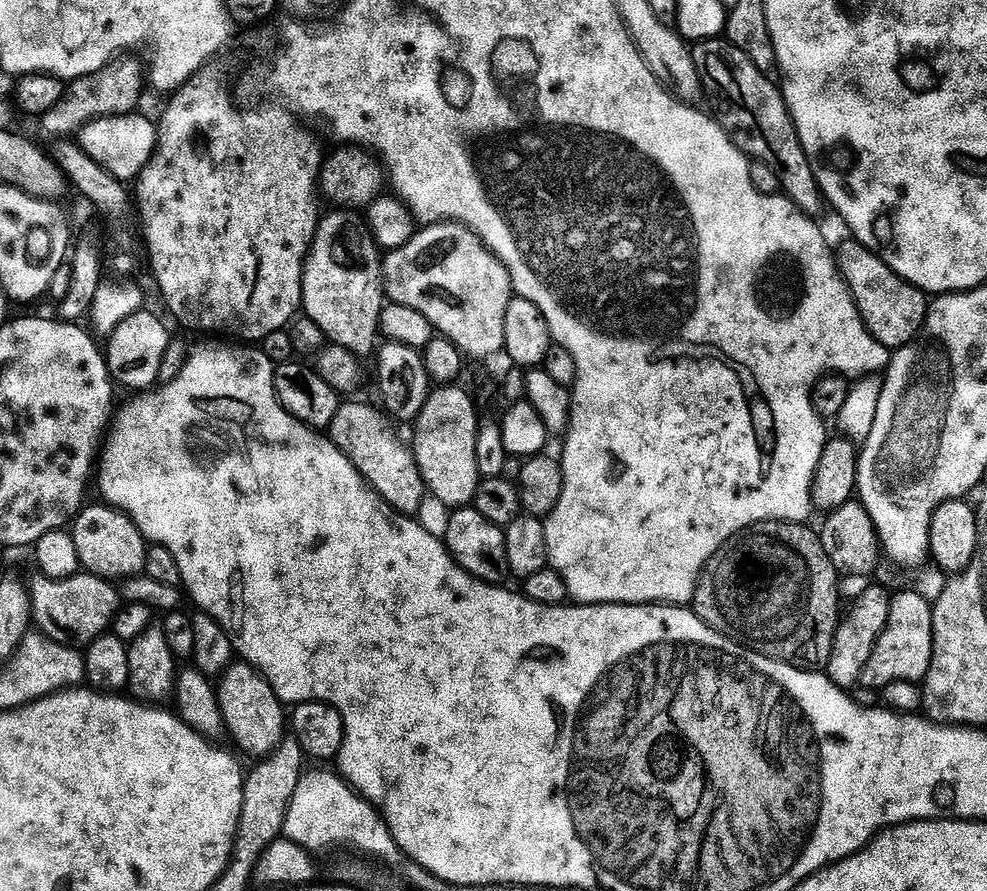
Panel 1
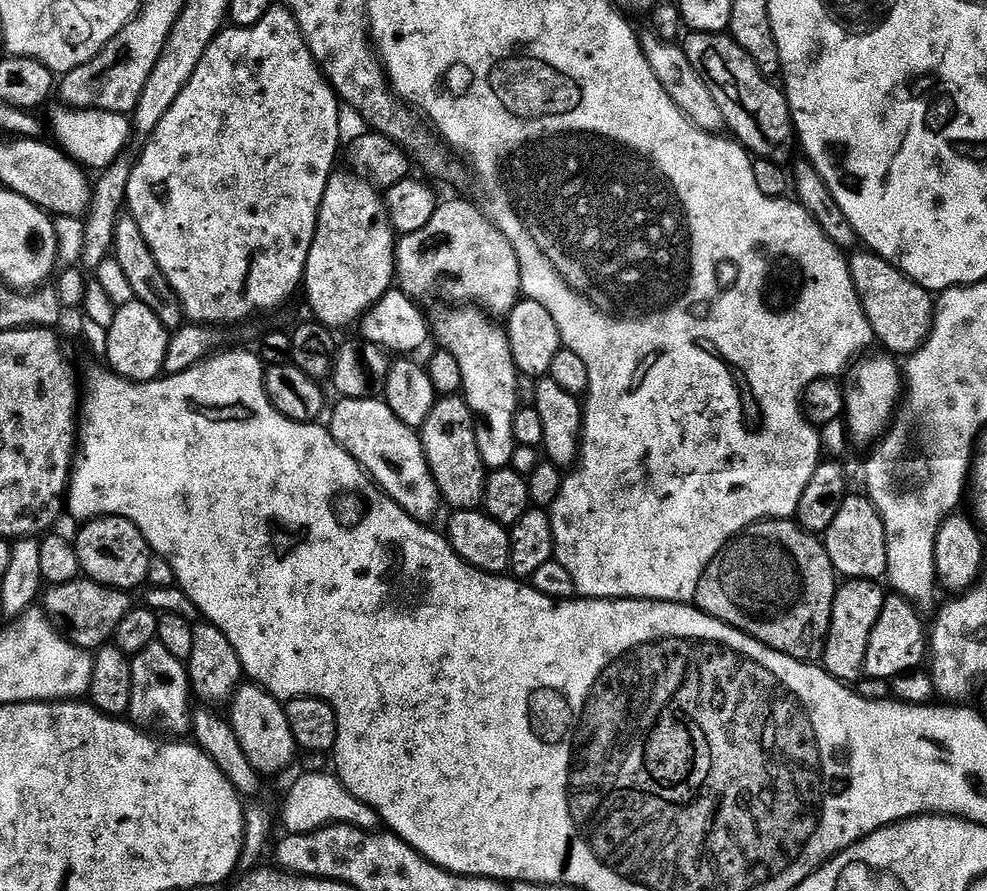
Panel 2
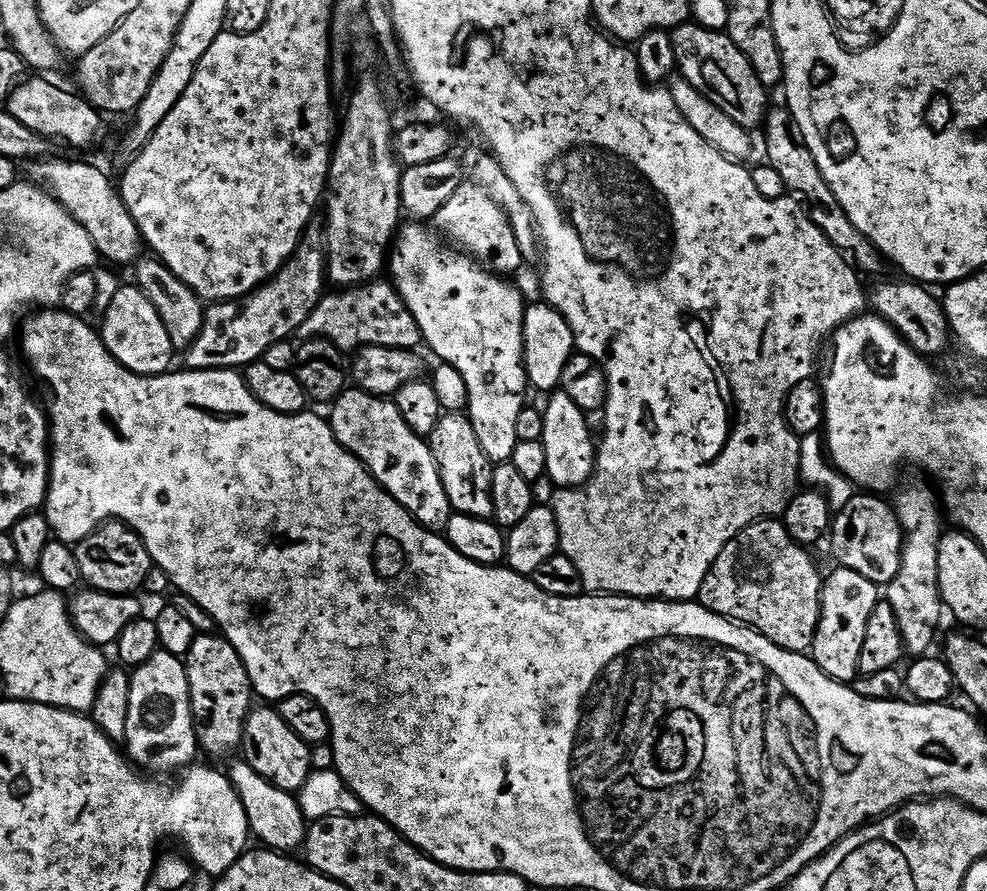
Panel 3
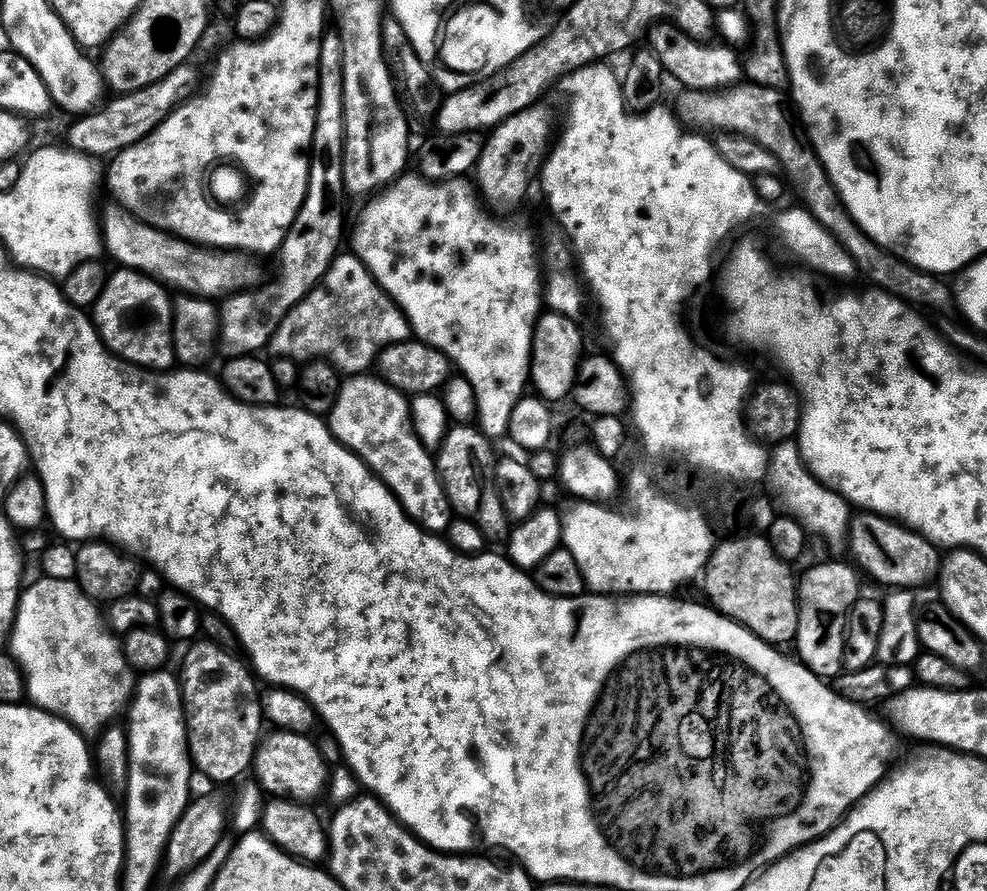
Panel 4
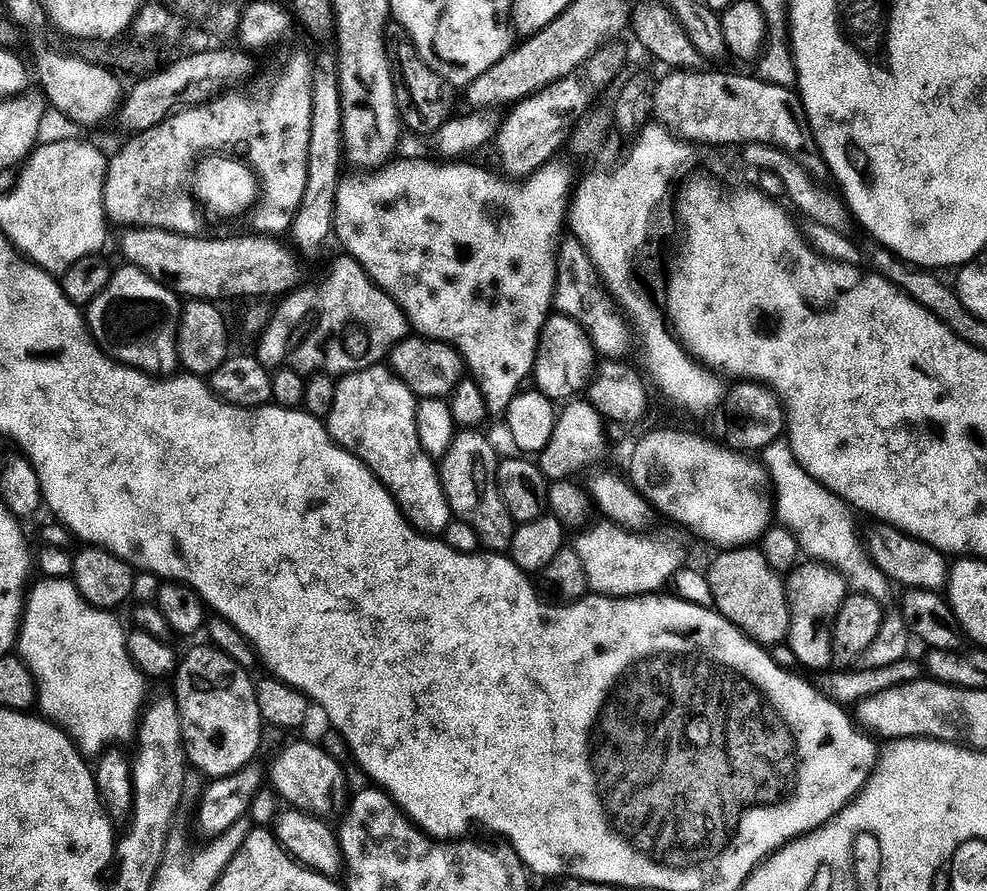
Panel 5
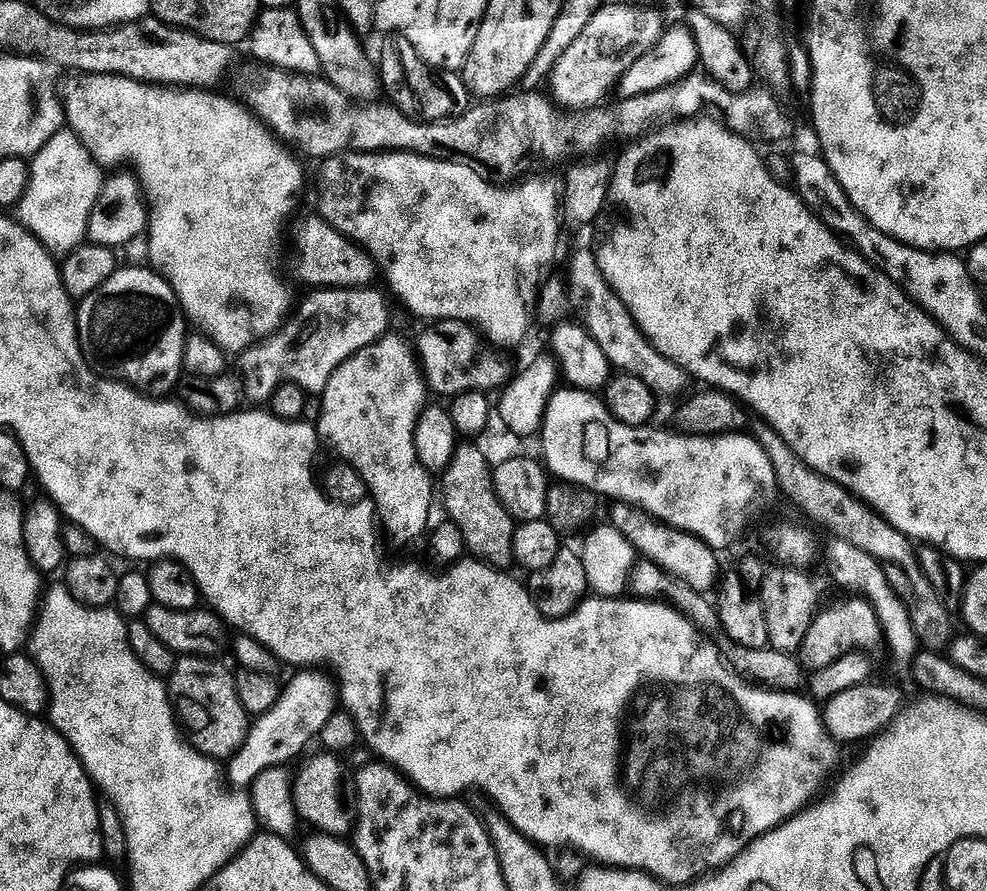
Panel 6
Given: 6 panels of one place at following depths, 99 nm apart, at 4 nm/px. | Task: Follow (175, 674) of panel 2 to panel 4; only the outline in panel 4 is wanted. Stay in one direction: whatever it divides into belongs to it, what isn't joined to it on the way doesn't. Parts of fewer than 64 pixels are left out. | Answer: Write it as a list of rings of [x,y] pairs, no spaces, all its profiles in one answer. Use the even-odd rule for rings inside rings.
[[[161,670],[141,675],[134,688],[126,727],[128,758],[136,758],[136,762],[128,762],[128,766],[138,768],[138,772],[150,772],[150,768],[154,768],[154,772],[166,772],[186,760],[188,717],[184,715],[184,689],[181,681],[177,677],[175,680],[170,673]]]

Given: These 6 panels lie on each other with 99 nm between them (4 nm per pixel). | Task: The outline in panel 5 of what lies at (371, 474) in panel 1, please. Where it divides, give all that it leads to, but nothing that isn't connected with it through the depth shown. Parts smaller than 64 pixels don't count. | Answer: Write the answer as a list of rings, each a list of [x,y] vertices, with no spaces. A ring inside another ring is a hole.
[[[388,366],[367,368],[361,372],[352,370],[345,376],[348,377],[336,384],[333,408],[326,419],[328,435],[341,448],[358,457],[384,483],[417,532],[439,537],[454,517],[444,487],[440,485],[437,461],[425,454],[418,438],[418,397]]]

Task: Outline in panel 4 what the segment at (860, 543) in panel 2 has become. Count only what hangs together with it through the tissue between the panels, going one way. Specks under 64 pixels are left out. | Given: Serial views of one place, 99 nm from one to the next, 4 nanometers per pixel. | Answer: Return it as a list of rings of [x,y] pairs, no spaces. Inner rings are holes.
[[[867,510],[853,515],[846,544],[852,547],[851,559],[861,569],[864,567],[878,583],[889,584],[888,588],[892,590],[919,589],[919,584],[926,580],[935,581],[942,567],[941,549],[932,541],[887,516],[877,516]]]

